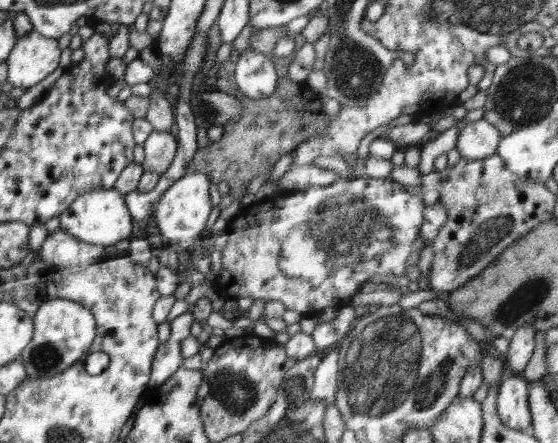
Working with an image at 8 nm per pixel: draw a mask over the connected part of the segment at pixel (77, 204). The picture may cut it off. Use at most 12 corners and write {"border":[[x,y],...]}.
{"border":[[114,188],[78,196],[59,231],[94,246],[131,238],[131,215]]}

